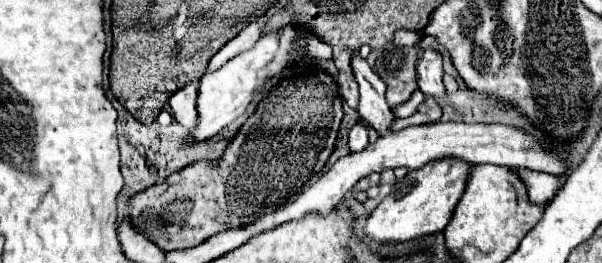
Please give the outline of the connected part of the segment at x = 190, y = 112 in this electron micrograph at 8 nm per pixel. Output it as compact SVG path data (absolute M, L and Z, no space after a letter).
M189 83L183 89L179 89L171 99L169 107L175 117L175 121L183 127L195 127L197 125L197 83Z

